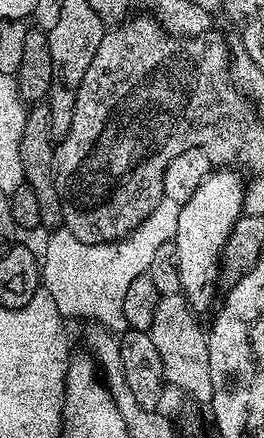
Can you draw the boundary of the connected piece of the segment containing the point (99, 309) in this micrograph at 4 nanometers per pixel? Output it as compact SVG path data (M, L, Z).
M163 198L136 231L114 244L80 242L80 238L65 226L51 231L46 253L40 256L40 284L45 292L52 294L52 302L56 302L59 314L64 318L83 316L115 334L127 331L124 297L128 286L136 278L147 275L152 258L156 258L156 250L173 241L181 209L182 205Z

